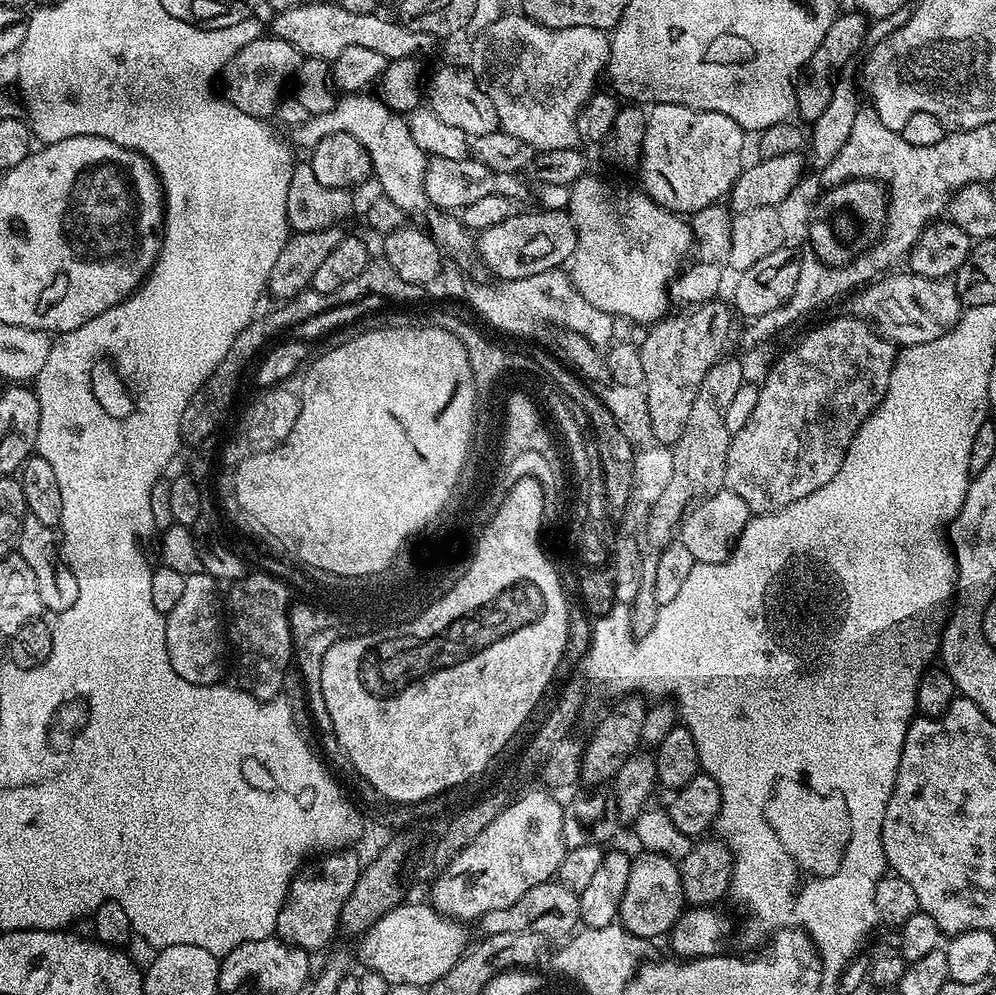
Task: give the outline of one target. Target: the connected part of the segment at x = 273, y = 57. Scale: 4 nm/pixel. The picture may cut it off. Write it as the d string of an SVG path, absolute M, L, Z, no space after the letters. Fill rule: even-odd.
M261 34L250 46L242 46L234 58L224 66L222 81L224 80L223 91L226 99L242 114L268 118L268 115L280 104L280 91L284 83L291 81L300 68L301 54L290 42L282 42L282 38L271 34Z

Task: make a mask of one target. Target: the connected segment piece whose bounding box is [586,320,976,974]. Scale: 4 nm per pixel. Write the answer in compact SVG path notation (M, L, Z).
M960 320L960 321L958 321L958 322L957 322L957 325L958 325L958 327L959 327L959 328L960 328L960 336L952 336L952 335L951 335L951 334L950 334L950 333L949 333L949 332L947 332L947 333L946 333L946 334L942 334L942 338L941 338L941 339L940 339L940 340L935 340L935 341L934 341L934 342L926 342L926 343L925 343L925 344L924 344L924 345L922 345L922 346L912 346L912 347L909 347L909 348L908 348L908 349L907 349L907 352L908 352L908 356L904 356L904 355L902 355L902 354L900 354L900 355L897 355L897 357L896 357L896 361L895 361L895 362L894 362L894 370L893 370L893 371L892 371L892 387L891 387L891 388L888 388L888 389L887 389L887 390L886 390L886 394L885 394L885 395L884 395L884 403L883 403L883 404L879 404L879 406L878 406L878 407L876 407L876 409L874 409L874 410L873 410L873 411L872 411L872 412L871 412L871 414L869 414L869 416L868 416L868 417L867 417L867 418L866 418L866 422L862 422L862 426L861 426L861 427L860 427L860 434L859 434L859 435L858 435L858 436L855 436L855 438L853 438L853 439L852 439L852 446L851 446L851 449L850 449L850 451L849 451L849 452L848 452L848 453L847 453L847 454L846 454L846 455L845 455L845 456L844 456L844 467L842 467L842 468L840 468L840 469L839 469L839 470L838 470L838 474L837 474L837 475L836 475L836 476L835 476L835 477L834 477L834 478L830 478L830 482L826 482L826 486L822 486L822 487L821 487L821 488L820 488L820 489L818 489L818 490L814 490L814 494L806 494L806 498L802 498L802 499L801 499L801 500L799 500L799 501L798 501L798 502L794 502L794 503L793 503L793 504L791 504L791 505L790 505L790 506L786 506L786 507L785 507L785 508L784 508L784 509L783 509L783 510L782 510L782 511L781 511L781 512L774 512L774 513L772 513L772 515L770 515L770 516L758 516L758 515L753 515L753 517L752 517L752 519L751 519L751 520L749 520L749 521L748 521L748 525L746 525L746 527L744 527L744 529L743 529L743 530L742 530L742 534L741 534L741 535L740 535L740 538L739 538L739 540L737 540L737 541L736 541L736 546L735 546L735 548L733 548L733 550L732 550L732 556L731 556L731 558L730 558L730 559L729 559L729 560L727 560L727 562L725 562L725 563L724 563L724 564L696 564L696 565L695 565L695 566L694 566L694 570L690 570L690 575L689 575L689 576L688 576L688 577L686 577L686 582L685 582L685 584L684 584L684 585L683 585L683 586L682 586L682 590L681 590L681 591L680 591L680 593L678 593L678 594L677 594L677 596L675 596L675 597L674 597L674 602L670 602L670 603L669 603L669 604L662 604L662 605L659 605L659 607L657 607L657 608L656 608L656 609L655 609L655 610L656 610L656 611L657 611L657 612L656 612L656 621L654 621L654 622L653 622L653 624L652 624L652 629L650 629L650 630L649 630L649 632L648 632L648 633L646 633L646 634L645 634L645 636L644 636L644 637L642 637L642 638L641 638L641 640L640 640L640 641L638 641L638 642L637 642L637 644L635 644L635 642L634 642L634 641L632 641L632 616L631 616L631 614L630 614L630 613L628 613L628 612L631 612L631 611L630 611L630 608L629 608L629 605L627 605L627 604L618 604L618 603L616 603L616 604L615 604L615 605L614 605L614 606L613 606L613 608L612 608L612 609L611 609L611 610L610 610L610 612L609 612L609 613L606 613L606 614L605 614L605 615L604 615L604 616L601 616L601 617L599 617L599 619L597 619L597 620L596 620L596 621L595 621L595 623L593 623L593 624L592 624L592 645L591 645L591 646L589 646L589 647L588 647L588 655L587 655L587 657L586 657L586 660L587 660L587 664L588 664L588 663L589 663L589 664L588 664L588 676L589 676L589 677L588 677L588 676L587 676L587 679L588 679L588 680L589 680L589 681L591 681L591 680L590 680L590 679L592 679L592 680L593 680L593 682L594 682L594 683L596 683L596 684L601 684L601 686L602 686L602 687L604 687L604 688L605 688L605 690L606 690L606 691L608 691L608 692L620 692L620 693L616 693L616 694L643 694L643 695L644 695L644 696L645 696L645 697L648 697L648 696L656 696L656 697L652 697L652 698L672 698L672 695L674 695L674 694L675 694L675 692L676 692L676 697L674 697L674 703L675 703L675 705L676 705L676 711L677 711L677 713L678 713L678 720L679 720L679 723L680 723L680 724L681 724L681 725L683 725L683 727L686 727L686 728L688 728L688 729L689 729L689 730L690 730L690 734L694 734L694 746L696 746L696 747L697 747L697 748L698 748L698 758L699 758L699 759L700 759L700 767L701 767L701 769L702 769L702 772L703 772L703 775L705 775L705 776L709 776L709 777L710 777L710 778L714 778L714 782L718 782L718 786L719 786L719 787L720 787L720 793L721 793L721 794L722 794L722 802L721 802L721 803L720 803L720 813L719 813L719 814L718 814L718 818L717 818L717 819L716 819L716 822L715 822L715 825L714 825L714 832L715 832L715 835L716 835L716 836L717 836L717 837L719 837L719 839L721 839L721 840L723 840L723 842L724 842L724 845L726 845L726 846L727 846L727 847L728 847L728 849L729 849L729 850L730 850L730 854L731 854L731 855L732 855L732 883L731 883L731 887L730 887L730 896L731 896L731 899L733 899L733 898L734 898L734 899L736 899L736 900L741 900L741 902L742 902L742 903L744 903L744 904L745 904L745 906L744 906L744 908L745 908L745 910L746 910L746 911L748 911L748 912L749 912L749 914L750 914L750 915L752 915L752 917L750 917L750 918L749 918L749 920L748 920L748 921L746 921L746 922L745 922L745 924L744 924L744 926L745 926L745 928L746 928L746 929L748 929L748 936L749 936L749 938L750 938L750 939L752 939L752 940L755 940L755 942L756 942L756 943L758 943L758 944L760 944L760 943L761 943L761 944L760 944L760 945L763 945L763 944L764 944L764 943L765 943L765 941L767 941L767 940L768 940L768 939L769 939L769 937L771 937L771 936L772 936L772 935L773 935L773 934L775 934L775 933L777 933L777 932L779 932L779 931L780 931L780 929L781 929L781 928L801 928L801 929L802 929L802 931L803 931L803 932L807 932L807 933L808 933L808 937L810 937L810 938L811 938L811 940L812 940L812 942L813 942L813 944L815 944L815 945L816 945L816 947L817 947L817 949L818 949L818 951L819 951L819 953L820 953L820 967L821 967L821 969L823 969L823 971L824 971L824 972L825 972L825 973L828 973L828 972L832 972L832 973L831 973L831 974L839 974L839 973L840 973L840 971L842 971L842 969L844 969L844 967L845 967L845 966L846 966L846 965L847 965L847 964L848 964L848 963L850 963L850 962L851 962L851 960L855 960L855 959L856 959L856 957L857 957L857 955L858 955L858 953L859 953L859 952L860 952L860 951L861 951L861 948L860 948L860 943L862 943L862 942L863 942L863 940L864 940L864 935L866 935L866 934L867 934L867 932L868 932L868 924L873 924L873 925L875 925L875 924L876 924L876 923L877 923L877 918L876 918L876 907L875 907L875 906L874 906L874 886L878 886L878 882L879 882L879 881L880 881L880 877L881 877L881 876L883 876L883 875L885 875L885 872L886 872L886 861L885 861L885 858L884 858L884 851L883 851L883 850L882 850L882 818L886 818L886 806L887 806L887 805L888 805L888 803L889 803L889 802L890 802L890 794L891 794L891 793L892 793L892 791L893 791L893 790L894 790L894 778L895 778L895 777L896 777L896 775L897 775L897 774L898 774L898 762L899 762L899 761L900 761L900 741L902 741L902 740L904 740L904 739L905 739L905 738L906 738L906 730L907 730L907 729L908 729L908 726L909 726L909 724L911 724L911 723L912 723L912 721L913 721L913 719L914 719L914 717L915 717L915 716L916 716L916 715L917 715L917 711L916 711L916 691L917 691L917 690L918 690L918 682L919 682L919 681L920 681L920 679L922 679L922 677L923 677L923 676L924 676L924 673L925 673L925 671L926 671L926 669L927 669L927 668L928 668L928 667L929 667L929 665L931 665L931 664L928 664L928 663L930 663L930 662L931 662L931 660L932 660L932 656L933 656L933 660L934 660L934 657L935 657L935 656L936 656L936 655L937 655L937 652L938 652L938 641L939 641L939 640L940 640L940 639L941 639L941 636L942 636L942 624L941 624L941 620L940 620L940 611L942 611L942 610L943 610L943 608L944 608L944 607L945 607L945 608L944 608L944 611L945 611L945 609L947 609L947 608L948 608L948 607L949 607L949 605L951 605L951 604L952 604L952 603L953 603L953 600L954 600L954 597L955 597L955 595L956 595L956 558L955 558L955 555L954 555L954 553L953 553L953 551L952 551L952 549L951 549L951 547L949 547L949 545L948 545L948 544L947 544L947 543L946 543L946 540L945 540L945 537L944 537L944 536L943 536L943 535L942 535L942 528L941 528L941 532L940 532L940 524L944 524L944 525L947 525L947 524L948 524L948 523L949 523L949 520L950 520L950 518L951 518L951 517L953 517L953 516L955 516L955 515L956 515L956 513L957 513L957 511L958 511L958 510L959 510L959 508L960 508L960 507L961 507L961 506L962 506L962 502L963 502L963 501L964 501L964 494L965 494L965 491L966 491L966 477L967 477L967 476L968 476L968 475L969 475L969 470L968 470L968 467L969 467L969 466L970 466L970 445L969 445L969 444L968 444L968 408L976 408L976 384L974 384L974 380L976 380L976 372L974 372L974 370L976 370L976 336L968 336L968 334L966 334L966 322L961 322L961 320Z

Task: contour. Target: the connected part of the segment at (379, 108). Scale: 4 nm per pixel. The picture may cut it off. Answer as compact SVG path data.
M344 94L339 97L334 106L334 110L330 110L326 114L318 114L317 116L308 116L305 124L296 132L296 140L304 147L304 150L310 150L316 145L326 134L334 134L341 132L342 134L350 134L350 138L358 138L358 142L362 142L362 146L370 154L372 159L372 176L374 180L380 183L383 199L394 202L409 217L420 216L423 214L423 222L426 225L428 235L433 236L436 230L436 218L440 213L440 218L448 217L447 211L431 207L426 198L426 186L424 179L426 178L426 166L429 157L415 144L414 138L410 138L410 130L408 129L407 119L399 112L391 112L384 105L384 101L372 94Z

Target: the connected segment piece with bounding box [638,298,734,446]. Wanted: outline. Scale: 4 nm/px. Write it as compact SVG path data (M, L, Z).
M713 298L706 301L705 304L698 304L689 307L687 310L680 310L680 313L669 314L663 320L657 320L655 324L647 329L648 332L644 336L644 341L639 341L640 357L642 358L642 374L644 375L644 383L642 385L642 393L644 392L644 404L648 407L648 424L652 427L652 436L660 444L671 446L676 443L677 438L682 434L682 430L686 430L686 418L690 418L690 409L694 406L694 397L698 394L698 386L702 386L702 378L706 378L706 370L710 370L710 366L714 366L717 360L721 359L724 343L728 340L728 331L732 328L732 316L734 312L727 303L726 305L720 301L720 298Z

